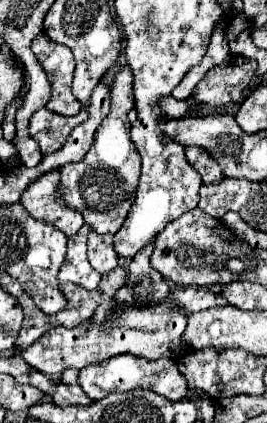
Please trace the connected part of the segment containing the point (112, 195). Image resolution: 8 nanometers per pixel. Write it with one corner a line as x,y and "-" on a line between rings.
127,65
119,67
115,79
111,83
111,111
101,121
95,131
95,141
79,163
67,163
61,167
59,193
63,205
79,211
85,223
97,233
117,233
123,225
137,189
137,179
141,173
141,157
137,153
135,143
131,141
131,125
127,121
127,113
135,107
133,97
133,73

